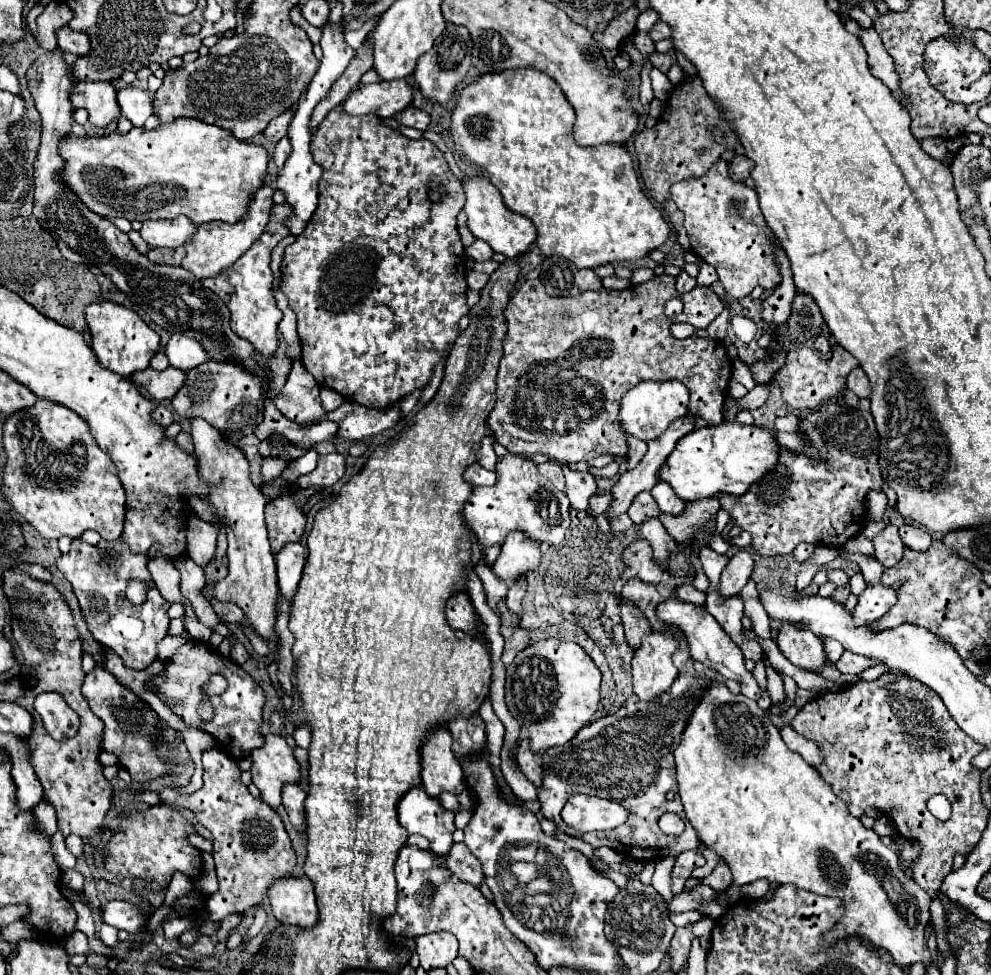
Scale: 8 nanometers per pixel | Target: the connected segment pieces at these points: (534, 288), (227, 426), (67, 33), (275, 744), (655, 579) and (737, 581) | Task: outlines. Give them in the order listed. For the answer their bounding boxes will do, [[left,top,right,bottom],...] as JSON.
[[487,275,731,463],[171,359,263,445],[55,27,89,55],[251,735,299,809],[621,541,663,583],[719,549,753,597]]

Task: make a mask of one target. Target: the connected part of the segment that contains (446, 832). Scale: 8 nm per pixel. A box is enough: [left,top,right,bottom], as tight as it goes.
[399,787,453,855]

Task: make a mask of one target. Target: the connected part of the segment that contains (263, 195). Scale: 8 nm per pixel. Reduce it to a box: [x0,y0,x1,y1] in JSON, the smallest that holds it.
[181,183,273,279]

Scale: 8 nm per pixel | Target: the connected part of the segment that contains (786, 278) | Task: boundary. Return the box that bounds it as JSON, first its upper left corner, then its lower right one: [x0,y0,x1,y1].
[761,247,797,327]

